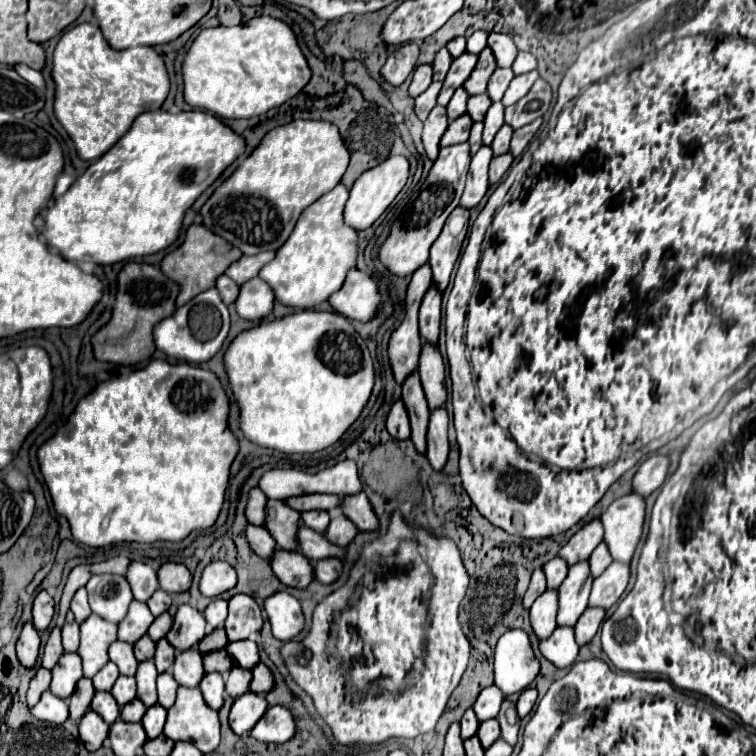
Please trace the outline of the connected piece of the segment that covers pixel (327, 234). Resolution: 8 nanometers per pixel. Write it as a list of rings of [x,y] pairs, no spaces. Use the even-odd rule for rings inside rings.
[[[338,183],[332,191],[308,205],[308,209],[304,209],[298,217],[288,241],[276,251],[274,259],[260,269],[258,277],[272,287],[276,301],[296,309],[312,309],[342,287],[348,269],[356,265],[358,249],[356,231],[342,221],[346,199],[348,189]]]

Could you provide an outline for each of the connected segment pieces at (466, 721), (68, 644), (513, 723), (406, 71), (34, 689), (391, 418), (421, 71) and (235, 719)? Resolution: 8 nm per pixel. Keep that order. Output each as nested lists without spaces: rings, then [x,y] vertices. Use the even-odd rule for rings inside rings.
[[[468,709],[468,711],[464,713],[462,721],[460,721],[460,727],[462,727],[462,739],[468,739],[468,737],[476,735],[478,725],[480,725],[480,723],[478,723],[478,719],[476,719],[474,711],[472,711],[472,709]]]
[[[68,611],[66,613],[66,623],[62,627],[62,645],[64,645],[66,651],[76,651],[78,649],[78,641],[80,641],[78,623],[74,621],[74,615]]]
[[[504,699],[502,707],[500,707],[500,713],[498,713],[498,723],[500,723],[500,731],[502,731],[502,739],[510,745],[516,745],[518,741],[518,727],[520,727],[520,717],[516,713],[516,705],[514,701],[508,701]]]
[[[406,43],[400,45],[396,49],[392,49],[386,65],[382,67],[380,75],[384,77],[384,81],[388,81],[390,85],[398,87],[404,83],[404,79],[410,75],[410,71],[414,69],[418,59],[418,45],[414,43]]]
[[[38,667],[38,669],[36,669],[36,675],[34,675],[32,681],[30,681],[28,693],[26,693],[28,705],[36,705],[36,701],[38,701],[40,695],[48,689],[48,685],[50,685],[50,669]]]
[[[398,399],[386,419],[386,429],[394,439],[408,439],[410,437],[410,423],[408,423],[408,413],[404,403]]]
[[[418,65],[412,77],[412,83],[408,87],[410,97],[418,97],[420,93],[424,93],[430,83],[432,83],[432,65]]]
[[[244,693],[244,697],[236,697],[232,709],[230,709],[230,727],[236,735],[248,733],[252,725],[264,715],[268,703],[262,695],[256,693]]]

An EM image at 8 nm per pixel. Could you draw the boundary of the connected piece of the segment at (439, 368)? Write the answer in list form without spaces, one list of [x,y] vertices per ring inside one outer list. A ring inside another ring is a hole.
[[[422,341],[420,363],[418,363],[420,381],[428,399],[430,409],[442,407],[446,401],[446,387],[444,387],[444,361],[436,345],[430,341]]]

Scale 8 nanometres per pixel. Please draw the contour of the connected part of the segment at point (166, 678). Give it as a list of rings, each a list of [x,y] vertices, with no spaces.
[[[160,673],[158,675],[158,681],[156,681],[156,687],[158,687],[158,703],[162,707],[172,707],[174,701],[176,701],[176,689],[178,689],[178,683],[174,681],[172,673]]]

